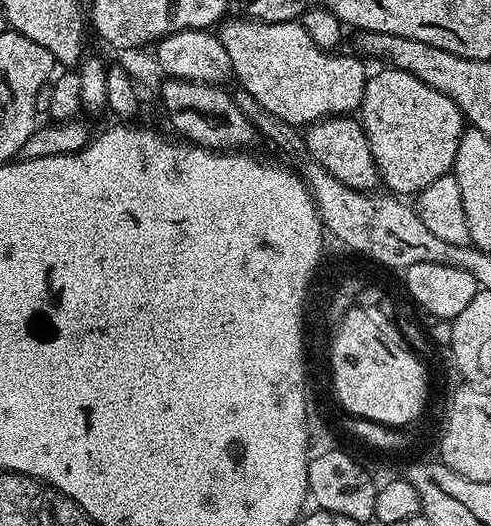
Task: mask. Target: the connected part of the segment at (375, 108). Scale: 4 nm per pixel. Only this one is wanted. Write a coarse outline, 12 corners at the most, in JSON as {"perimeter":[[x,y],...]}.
{"perimeter":[[389,67],[360,110],[381,184],[417,195],[453,170],[464,118]]}

